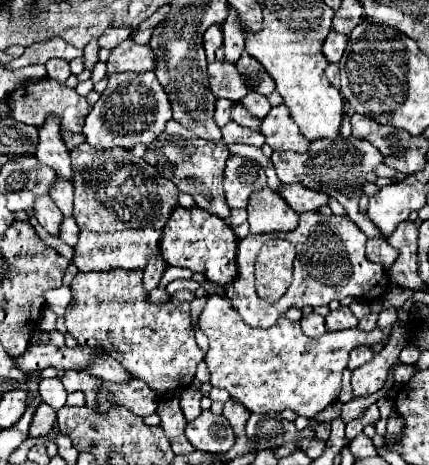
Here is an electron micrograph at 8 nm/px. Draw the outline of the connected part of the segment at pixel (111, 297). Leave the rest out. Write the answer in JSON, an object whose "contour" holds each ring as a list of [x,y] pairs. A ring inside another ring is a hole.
{"contour":[[[109,270],[109,272],[79,272],[73,282],[73,302],[67,306],[65,324],[67,332],[87,346],[99,346],[109,352],[123,368],[129,370],[133,378],[139,378],[155,390],[155,394],[173,394],[175,390],[185,390],[195,378],[195,368],[203,360],[203,352],[195,342],[195,332],[191,326],[189,304],[183,306],[151,306],[147,302],[147,292],[143,290],[143,272],[133,270]]]}

